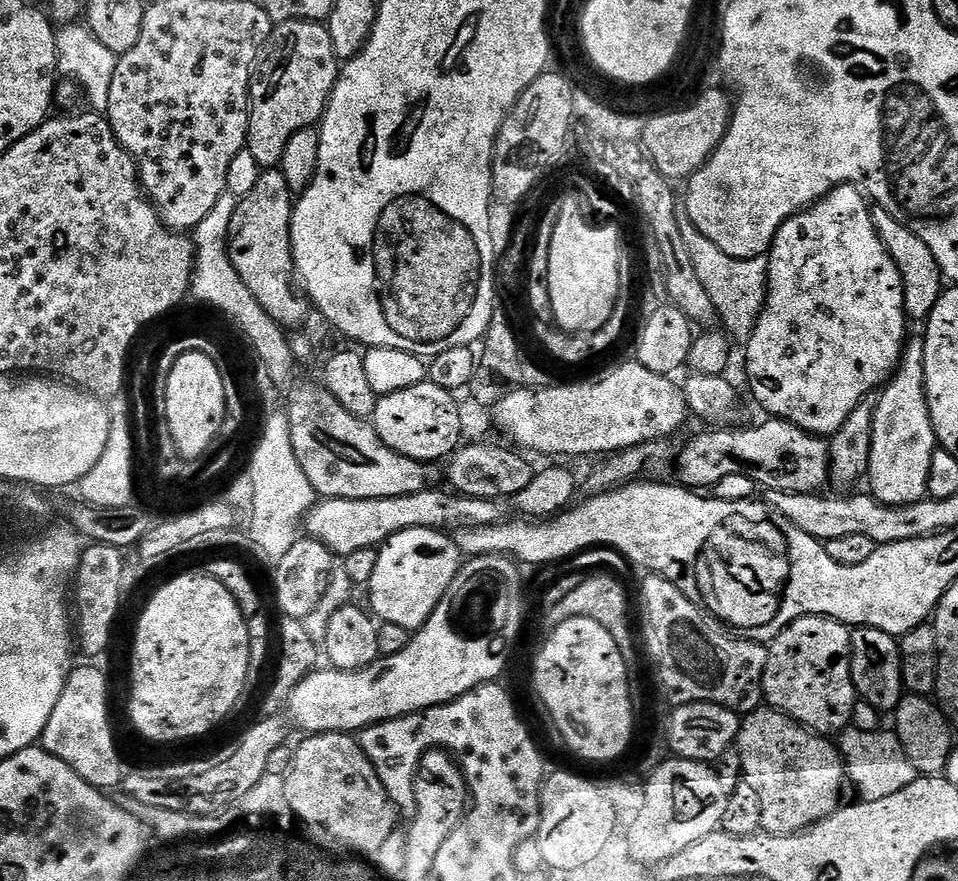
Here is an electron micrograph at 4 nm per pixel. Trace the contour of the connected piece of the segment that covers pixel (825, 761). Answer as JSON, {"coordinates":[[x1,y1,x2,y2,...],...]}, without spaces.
{"coordinates":[[757,710,743,717,740,725,740,735,738,737,738,749,740,748,740,768,744,771,743,779,748,781,750,786,758,792,759,801,762,802,761,824,760,827,769,836,789,836,795,832,800,832,804,828,808,828,811,824,818,823,822,818,826,818,831,812,835,812,841,807,840,791,843,790,844,784,846,788,846,769,844,767,844,758,839,747,836,748,831,744,831,739,825,738,823,735,817,734,797,723,790,716,784,715,779,710]]}

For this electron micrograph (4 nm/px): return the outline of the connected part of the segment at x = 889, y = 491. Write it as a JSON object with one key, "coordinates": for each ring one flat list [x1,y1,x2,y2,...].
{"coordinates":[[912,338,905,343,900,365,876,400,874,438,866,473,867,491,878,502,894,508,910,506,925,499,928,494,926,478,930,478,930,458,937,446,924,389,924,341]]}

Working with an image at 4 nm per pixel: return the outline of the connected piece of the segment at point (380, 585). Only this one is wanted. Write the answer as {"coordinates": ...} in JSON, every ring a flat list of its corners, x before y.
{"coordinates":[[411,528,394,534,378,549,378,567,374,569,374,578,366,586,372,603,371,615,377,621,409,630,421,628,428,621,430,614,442,602,442,594,454,582,462,563,462,557,455,539,451,535,434,528]]}

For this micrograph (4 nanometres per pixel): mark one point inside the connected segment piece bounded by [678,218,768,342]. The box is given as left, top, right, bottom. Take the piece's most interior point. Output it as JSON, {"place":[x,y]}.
{"place":[738,287]}

